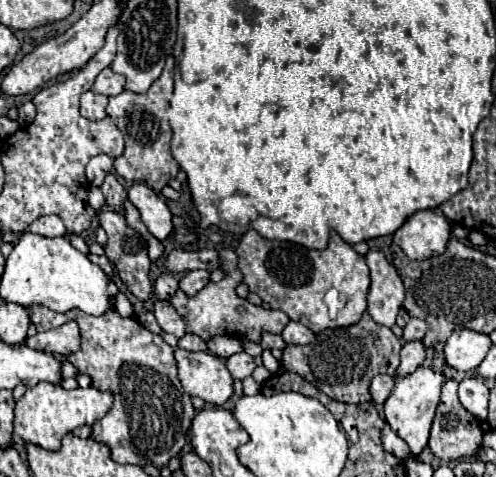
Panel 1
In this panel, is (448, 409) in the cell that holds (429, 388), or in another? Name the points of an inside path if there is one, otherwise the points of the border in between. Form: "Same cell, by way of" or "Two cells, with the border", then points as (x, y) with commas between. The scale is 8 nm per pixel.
Two cells, with the border (428, 449), (433, 420), (436, 417), (436, 409), (441, 401), (441, 390), (447, 380)

